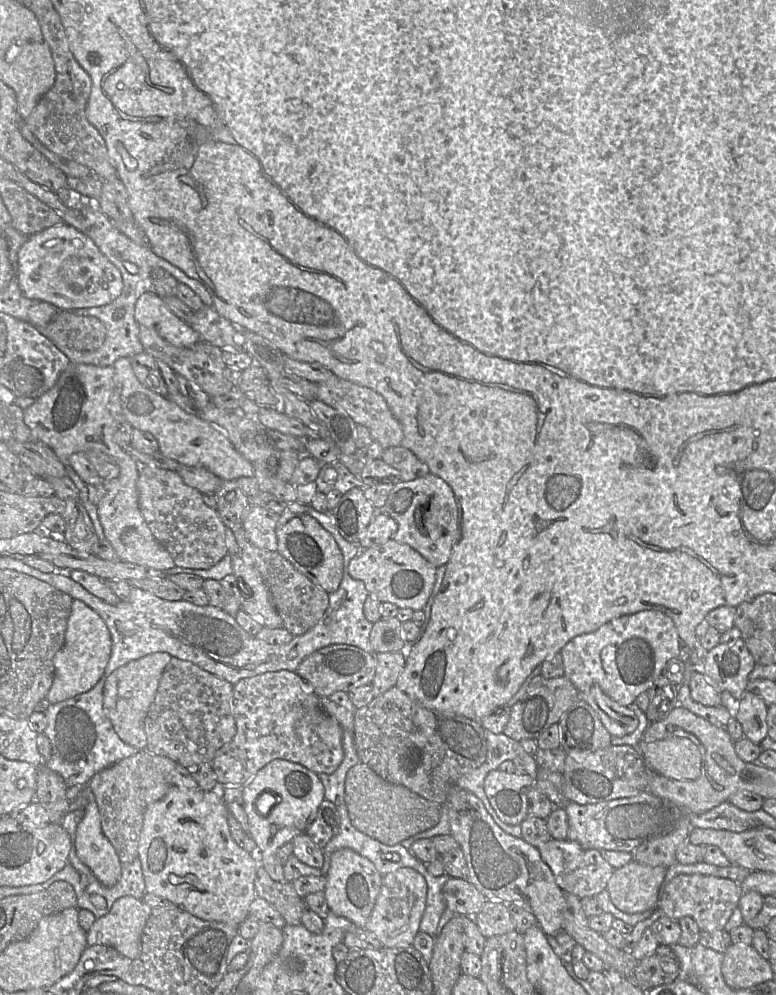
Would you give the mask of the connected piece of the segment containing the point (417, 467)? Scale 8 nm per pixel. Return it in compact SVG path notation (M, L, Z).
M403 446L385 449L381 459L399 471L401 481L412 481L430 473L428 466Z

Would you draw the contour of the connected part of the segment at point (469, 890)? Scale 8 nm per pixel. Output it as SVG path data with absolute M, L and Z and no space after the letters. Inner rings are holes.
M449 877L442 894L446 909L458 915L475 917L487 902L487 898L468 880Z

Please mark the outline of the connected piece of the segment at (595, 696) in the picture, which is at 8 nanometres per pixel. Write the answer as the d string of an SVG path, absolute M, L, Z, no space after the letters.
M598 685L579 691L579 699L593 708L603 725L614 737L632 733L639 724L637 715L628 706L622 706L614 701Z

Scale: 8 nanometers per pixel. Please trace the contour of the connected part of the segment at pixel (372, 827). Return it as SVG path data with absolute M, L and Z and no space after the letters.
M362 762L351 767L345 778L345 801L351 824L360 832L388 846L435 827L441 817L441 805L429 801L404 786L378 776Z

